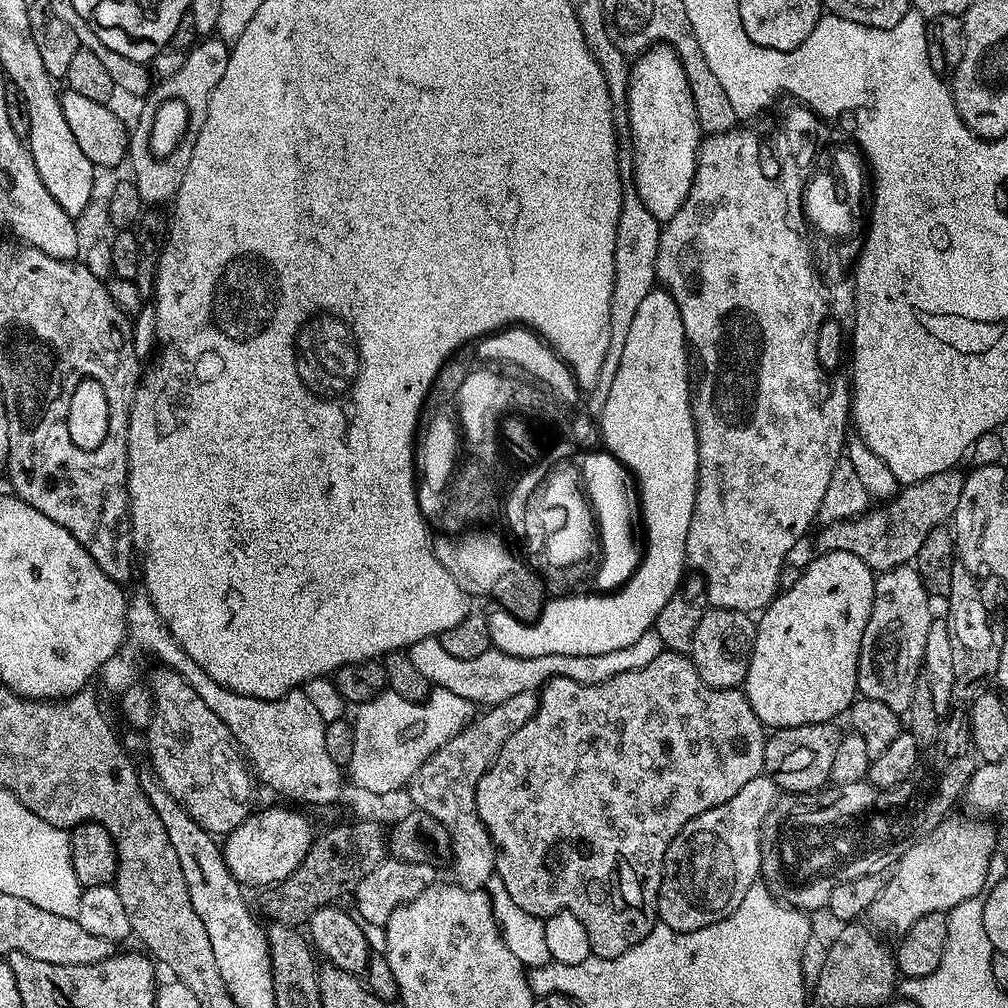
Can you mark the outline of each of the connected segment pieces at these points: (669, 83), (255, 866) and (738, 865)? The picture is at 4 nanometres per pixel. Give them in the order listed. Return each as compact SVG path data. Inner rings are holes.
M653 44L635 57L628 74L628 113L632 131L632 161L636 171L632 177L636 183L636 193L656 220L667 222L678 214L678 210L682 210L682 202L686 202L690 194L702 139L694 98L686 82L686 70L682 70L682 62L670 45Z
M264 808L253 811L233 832L222 840L224 861L230 874L240 885L280 884L287 876L294 874L306 858L314 839L312 824L300 812L292 808Z
M761 774L758 778L750 778L730 802L722 802L722 806L714 806L714 810L706 810L706 814L698 814L670 842L664 859L664 873L660 883L660 893L656 899L656 911L659 923L670 926L675 932L693 932L702 930L714 922L722 922L738 906L742 906L742 898L746 898L746 890L757 883L760 870L760 831L763 820L770 814L778 799L776 783L769 776Z

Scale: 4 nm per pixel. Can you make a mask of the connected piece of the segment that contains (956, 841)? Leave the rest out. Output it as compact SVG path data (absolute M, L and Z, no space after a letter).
M949 818L942 821L938 827L926 838L914 842L912 846L895 861L896 869L891 869L886 890L874 898L874 902L869 906L866 913L866 920L877 933L896 932L903 934L918 922L918 918L923 918L926 914L943 912L945 914L952 911L954 906L966 902L966 898L974 898L981 895L986 888L986 874L990 870L990 858L997 855L996 832L991 828L989 821L984 818L972 818L976 820L955 820Z

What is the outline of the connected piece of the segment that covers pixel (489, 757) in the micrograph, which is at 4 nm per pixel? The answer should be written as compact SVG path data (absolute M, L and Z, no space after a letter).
M536 692L514 694L506 702L498 702L473 718L461 732L453 734L440 749L412 775L406 789L414 800L418 812L430 814L446 830L452 840L451 879L463 888L484 888L496 870L496 848L492 845L490 834L476 809L476 787L502 750L506 738L514 730L522 730L530 718L534 718L538 707Z

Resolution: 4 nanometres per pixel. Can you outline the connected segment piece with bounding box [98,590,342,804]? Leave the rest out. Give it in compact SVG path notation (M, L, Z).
M137 590L127 597L128 609L126 639L119 652L105 662L99 670L98 680L104 683L108 692L121 694L137 679L136 663L140 656L157 656L163 667L172 669L190 682L194 694L226 722L226 730L235 738L244 753L255 779L268 788L273 788L280 796L301 800L304 804L332 804L341 799L341 765L330 758L326 751L325 722L314 710L313 703L302 690L293 690L277 700L250 698L238 694L210 678L186 650L172 637L170 630L162 622L158 610L152 604L147 592Z

